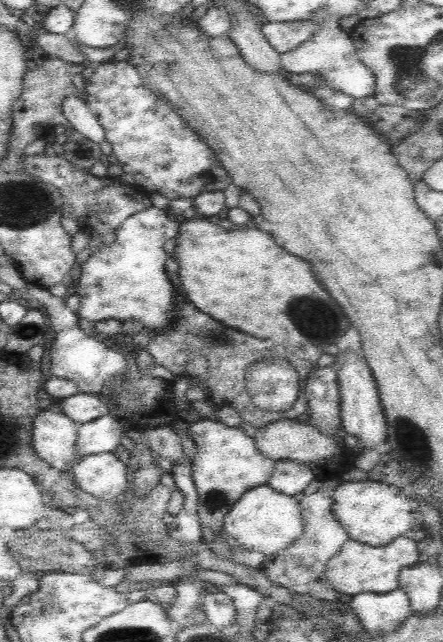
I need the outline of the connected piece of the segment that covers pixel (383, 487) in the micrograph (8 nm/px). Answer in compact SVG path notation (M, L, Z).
M372 480L336 483L331 502L332 514L352 540L370 546L386 546L394 538L402 536L408 530L418 530L423 524L423 518L417 511L420 502L410 499L401 490L402 488Z

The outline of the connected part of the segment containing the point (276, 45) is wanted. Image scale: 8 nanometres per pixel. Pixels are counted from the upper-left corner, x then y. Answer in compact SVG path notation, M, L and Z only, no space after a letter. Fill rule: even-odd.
M311 20L270 22L262 24L262 33L275 52L284 54L298 48L317 29Z

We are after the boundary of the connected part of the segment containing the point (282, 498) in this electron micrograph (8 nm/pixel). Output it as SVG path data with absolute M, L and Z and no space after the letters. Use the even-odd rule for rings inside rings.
M268 484L255 486L230 507L222 532L226 537L234 537L243 547L260 551L264 556L278 554L303 533L304 521L296 498L299 496L282 494Z

